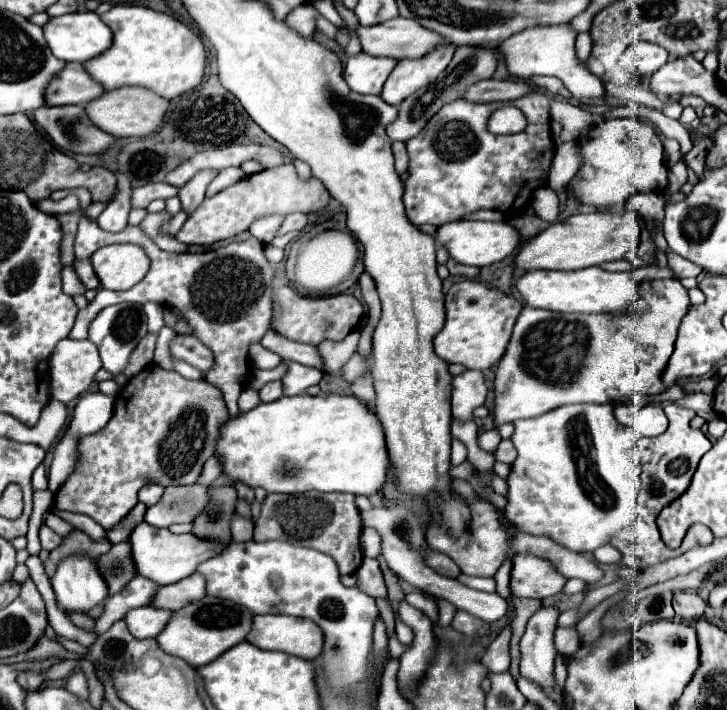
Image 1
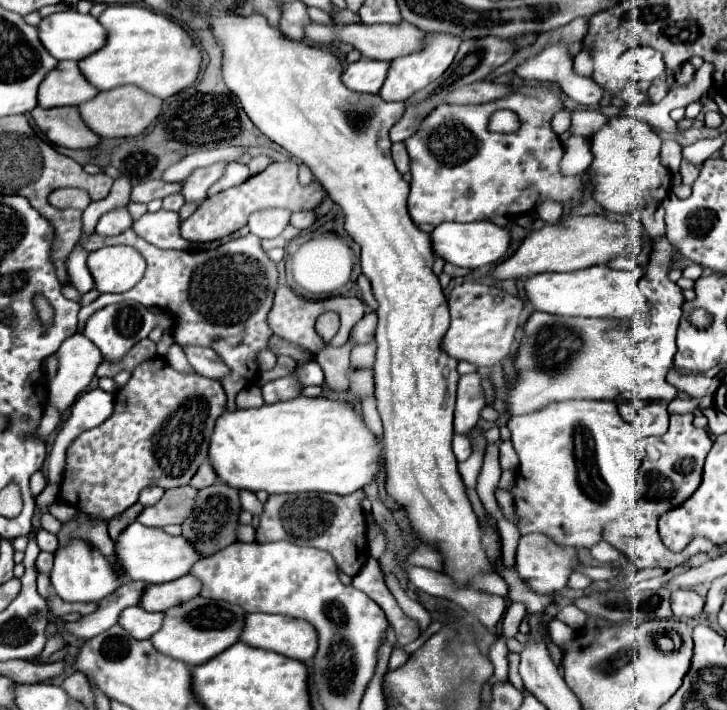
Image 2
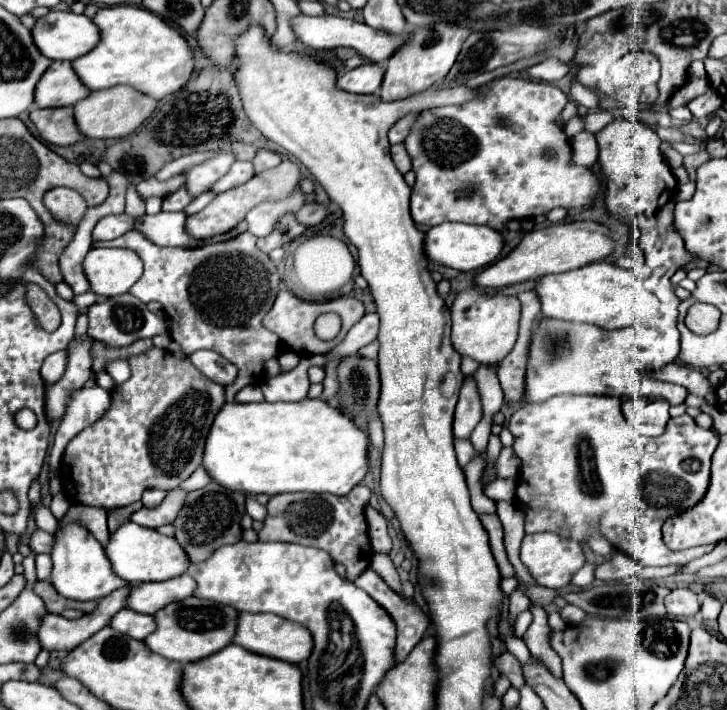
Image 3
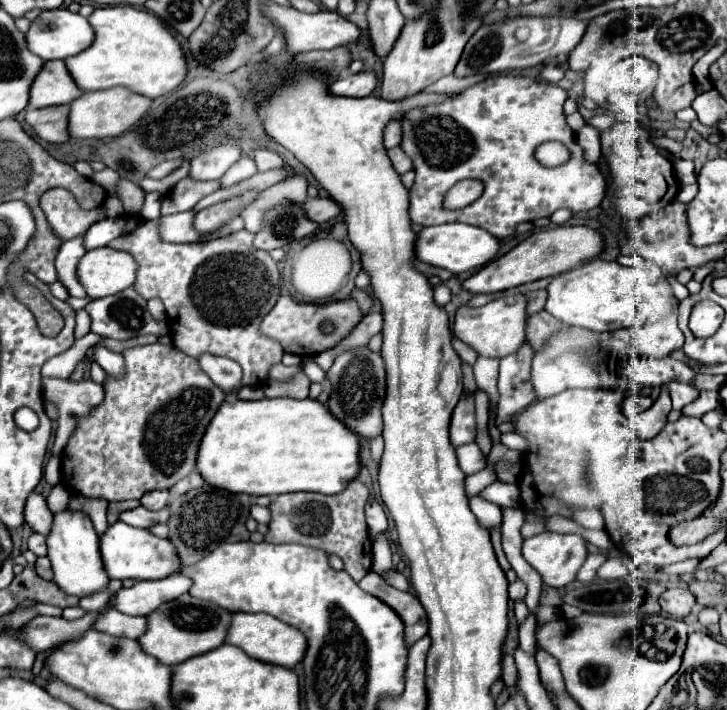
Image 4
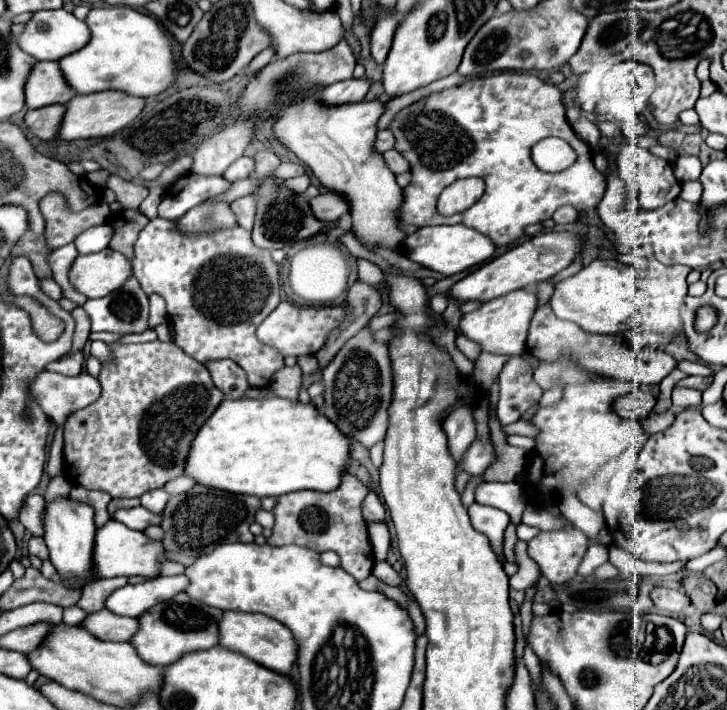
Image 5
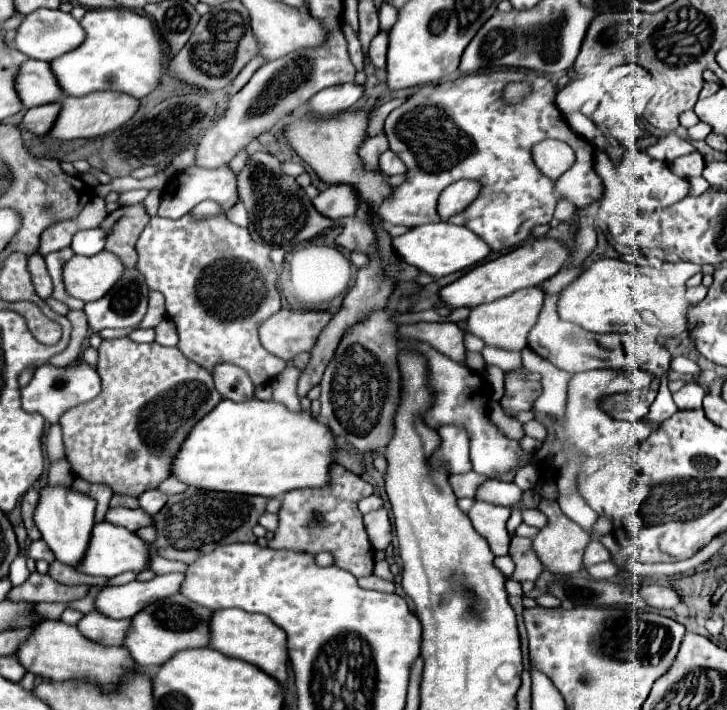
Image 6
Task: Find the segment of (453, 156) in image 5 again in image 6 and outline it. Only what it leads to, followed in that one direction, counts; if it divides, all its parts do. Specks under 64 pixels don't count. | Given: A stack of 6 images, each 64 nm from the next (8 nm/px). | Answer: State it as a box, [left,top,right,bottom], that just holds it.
[378,70,604,252]

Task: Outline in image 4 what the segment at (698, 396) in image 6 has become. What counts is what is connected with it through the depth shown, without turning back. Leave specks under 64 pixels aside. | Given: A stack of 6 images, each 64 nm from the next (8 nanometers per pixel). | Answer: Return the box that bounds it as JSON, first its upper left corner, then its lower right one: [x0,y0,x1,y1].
[666,382,698,410]

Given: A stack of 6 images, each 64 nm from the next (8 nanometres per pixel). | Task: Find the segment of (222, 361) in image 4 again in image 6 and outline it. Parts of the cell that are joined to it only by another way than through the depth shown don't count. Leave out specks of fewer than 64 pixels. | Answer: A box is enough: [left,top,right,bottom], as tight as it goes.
[212,364,254,402]

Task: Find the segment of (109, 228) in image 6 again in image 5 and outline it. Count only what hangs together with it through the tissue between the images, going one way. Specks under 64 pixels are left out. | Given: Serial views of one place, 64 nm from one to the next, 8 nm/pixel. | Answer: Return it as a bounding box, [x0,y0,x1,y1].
[110,209,148,260]

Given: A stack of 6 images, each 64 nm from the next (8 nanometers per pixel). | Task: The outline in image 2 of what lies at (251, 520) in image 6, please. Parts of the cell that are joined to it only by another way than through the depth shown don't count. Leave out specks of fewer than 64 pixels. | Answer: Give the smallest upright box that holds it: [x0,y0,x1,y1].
[182,482,240,556]

